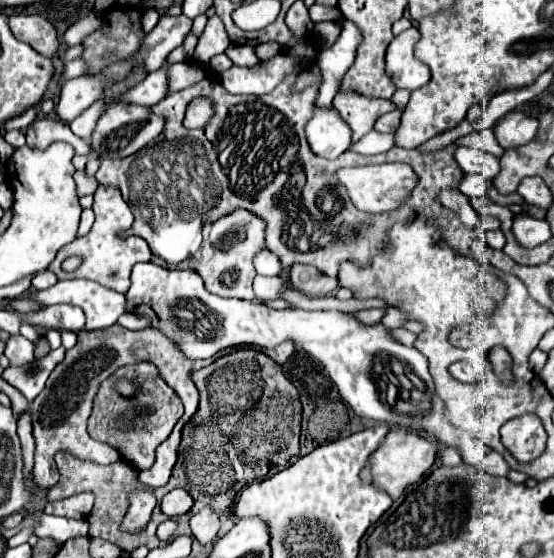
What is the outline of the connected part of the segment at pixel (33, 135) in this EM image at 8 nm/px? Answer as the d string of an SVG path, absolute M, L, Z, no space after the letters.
M44 117L44 119L36 119L28 129L26 129L26 143L28 147L34 147L34 149L46 149L50 147L52 143L56 141L64 141L64 143L70 143L76 151L76 155L88 155L92 149L86 141L82 141L80 137L76 137L72 133L72 129L58 121L58 119L52 119L52 117Z

